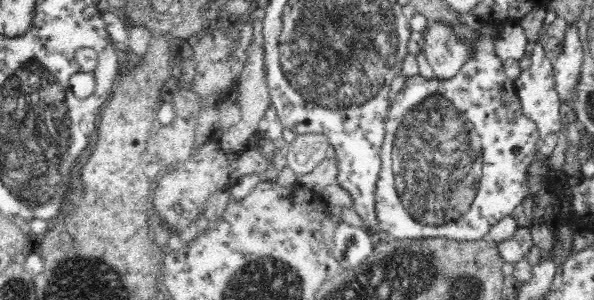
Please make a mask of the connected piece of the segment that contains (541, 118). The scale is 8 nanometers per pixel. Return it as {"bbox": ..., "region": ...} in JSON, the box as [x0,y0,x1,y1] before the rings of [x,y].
{"bbox":[515,41,562,155],"region":[[[539,41],[534,43],[534,52],[529,57],[531,61],[528,70],[522,69],[522,73],[515,80],[518,99],[522,104],[524,115],[537,124],[539,130],[539,143],[537,149],[542,154],[549,155],[556,146],[560,131],[560,106],[562,101],[555,89],[553,78],[553,60],[546,58],[545,50]]]}

